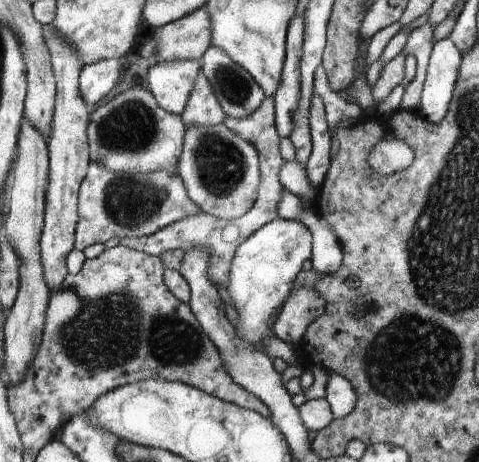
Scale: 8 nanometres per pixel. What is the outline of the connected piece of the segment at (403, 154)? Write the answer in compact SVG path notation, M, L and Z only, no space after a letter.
M387 135L371 149L371 153L367 155L367 163L375 173L387 177L405 171L411 165L413 158L413 150L407 143L403 143L393 135Z

